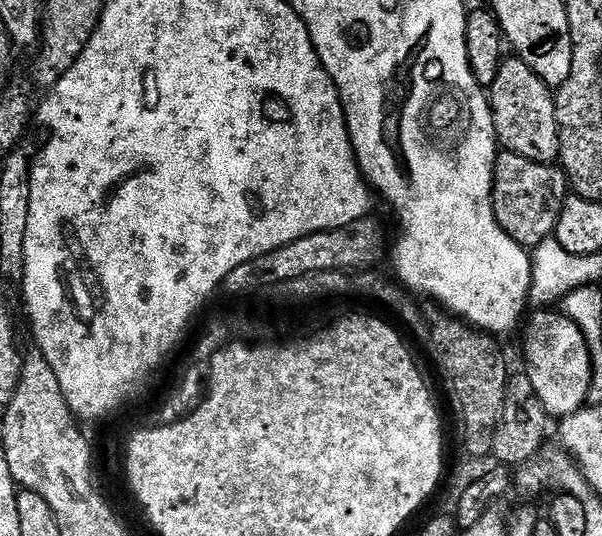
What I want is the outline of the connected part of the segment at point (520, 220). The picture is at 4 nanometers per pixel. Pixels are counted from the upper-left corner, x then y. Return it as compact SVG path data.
M498 151L497 160L493 164L495 218L502 230L522 248L532 250L556 233L557 214L563 203L560 183L558 169L552 163L540 164L528 161L517 153Z

